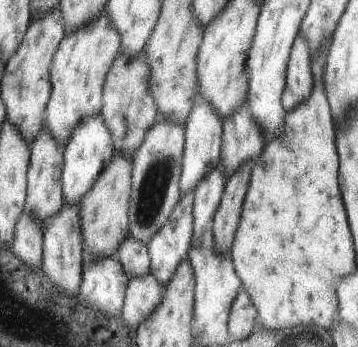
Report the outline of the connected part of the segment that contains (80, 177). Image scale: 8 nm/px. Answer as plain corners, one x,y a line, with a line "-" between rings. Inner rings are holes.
101,113
86,118
73,131
69,141
65,143
65,166
62,169
62,187
65,204
78,204
93,188
98,178
113,162
116,156
113,132

